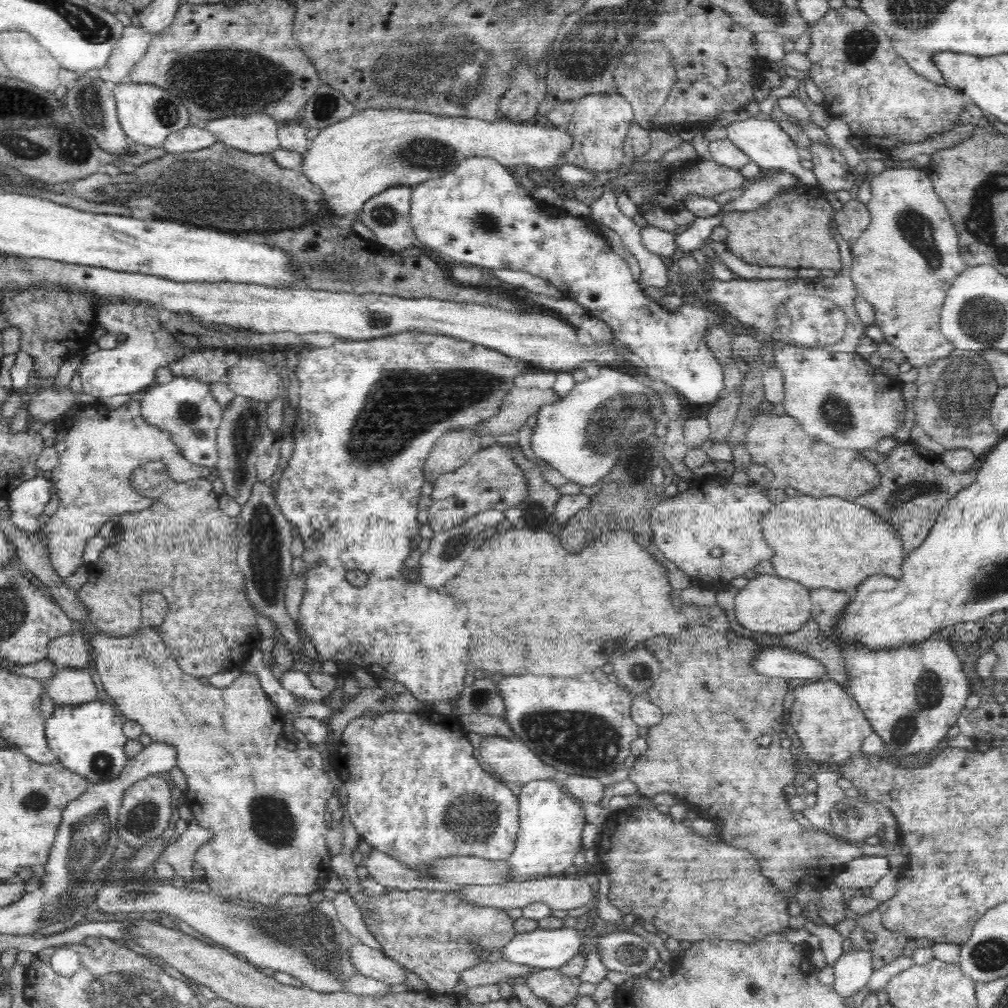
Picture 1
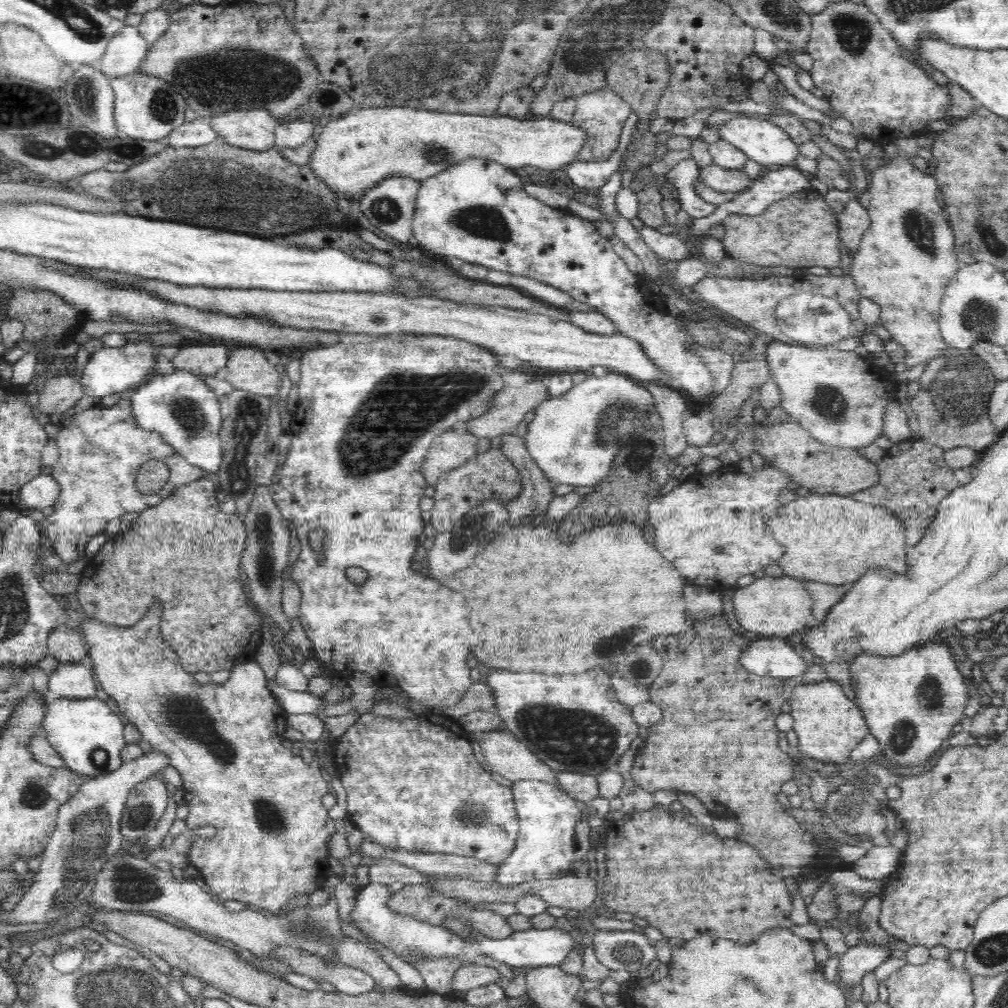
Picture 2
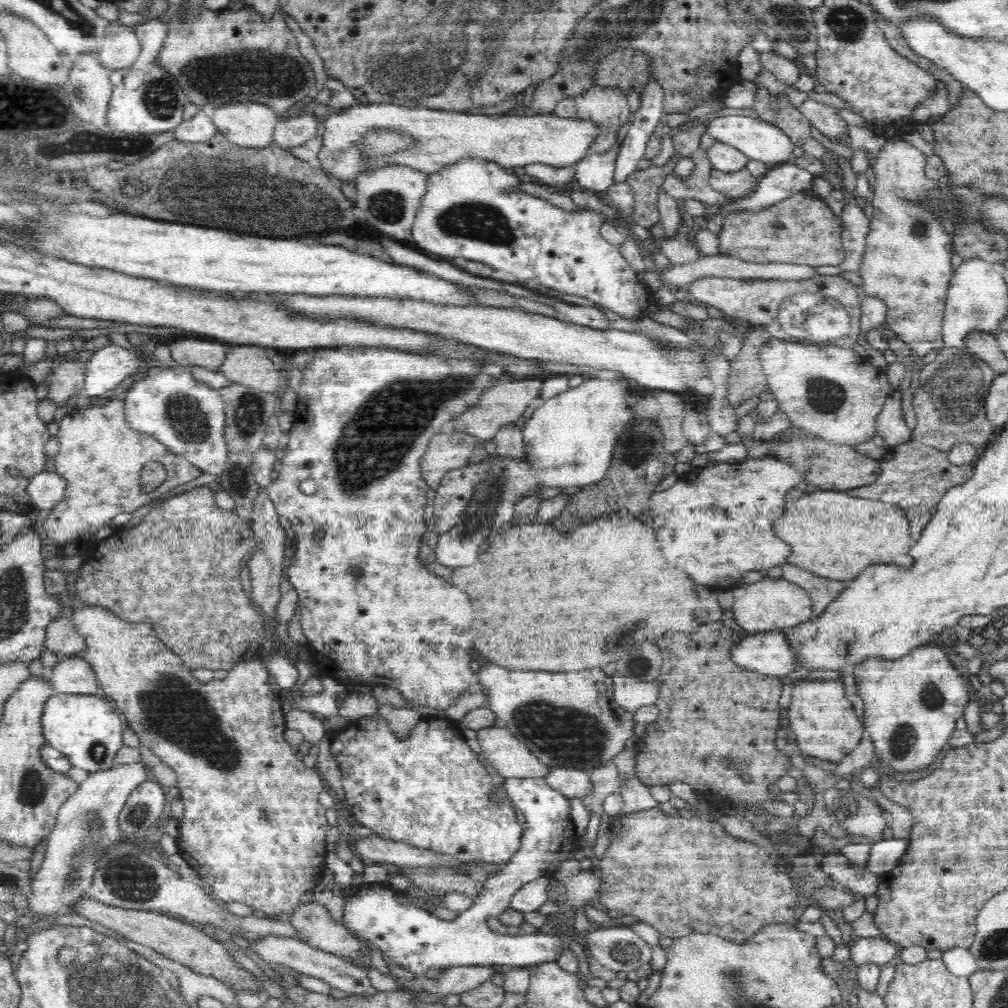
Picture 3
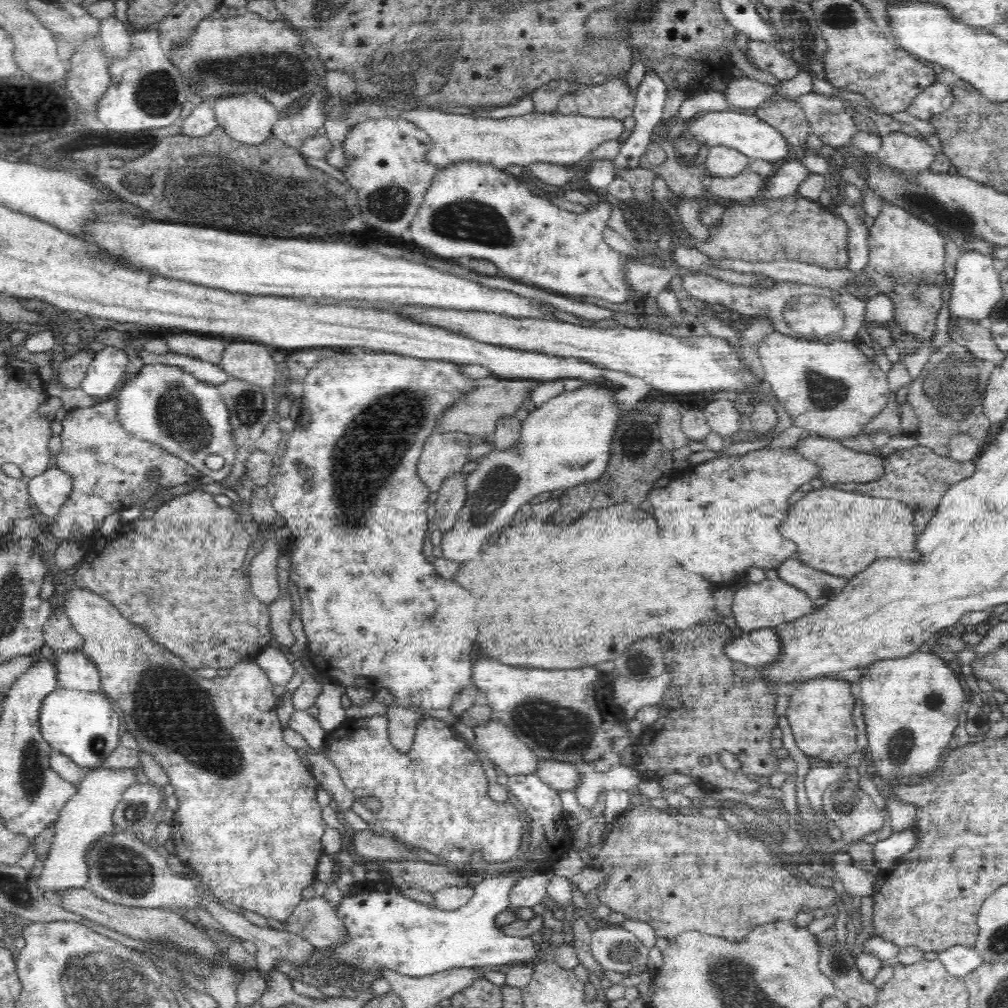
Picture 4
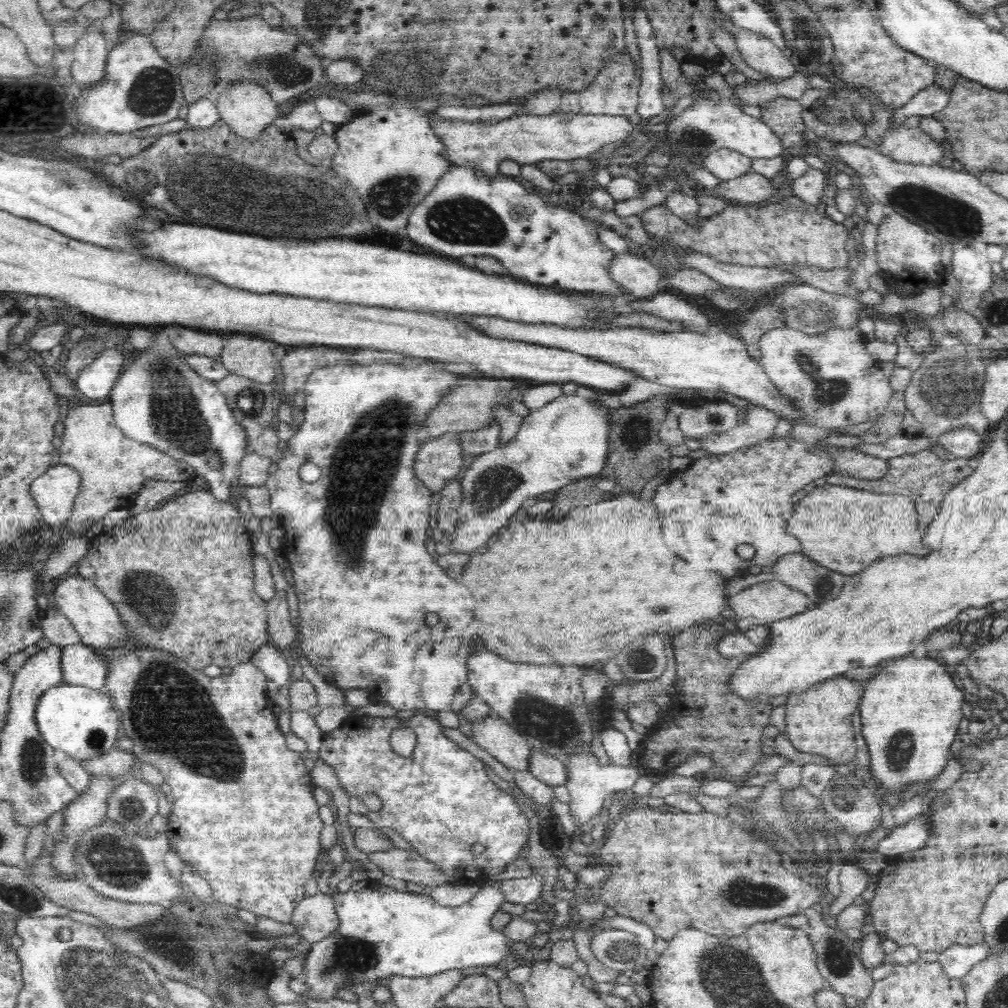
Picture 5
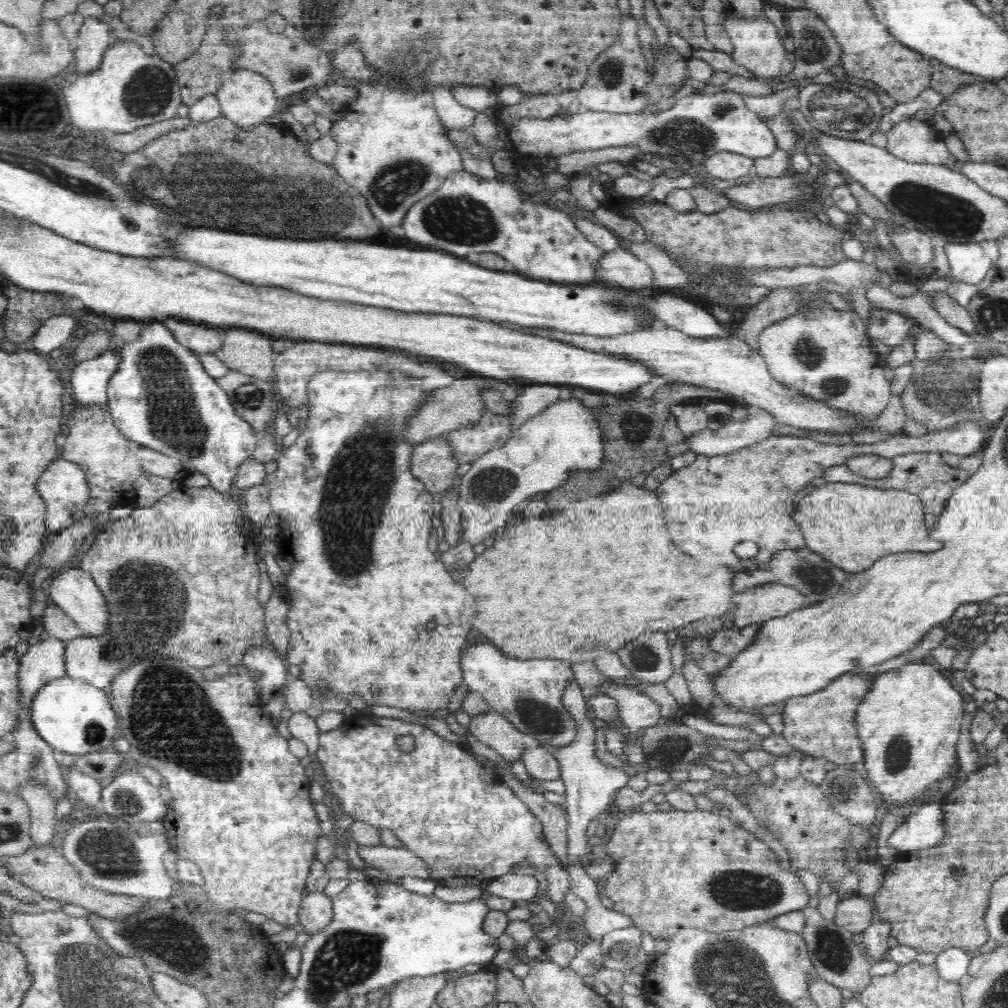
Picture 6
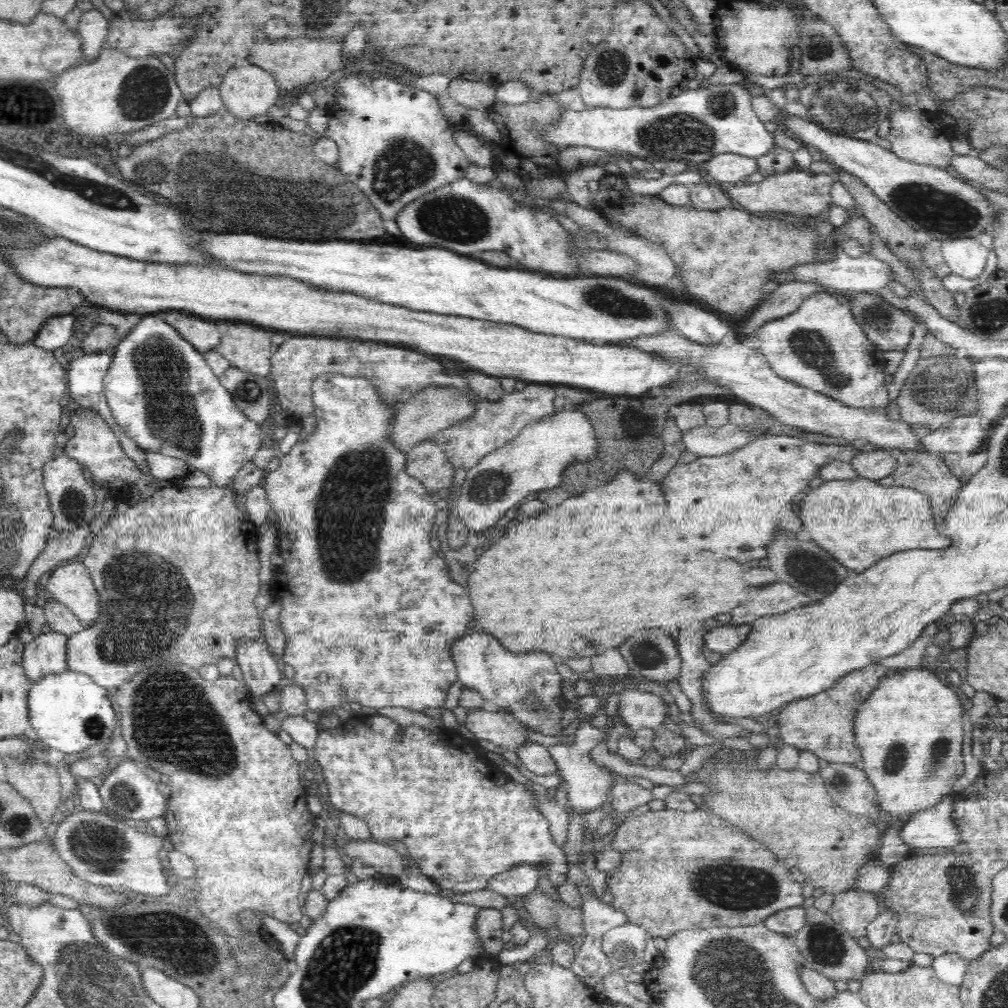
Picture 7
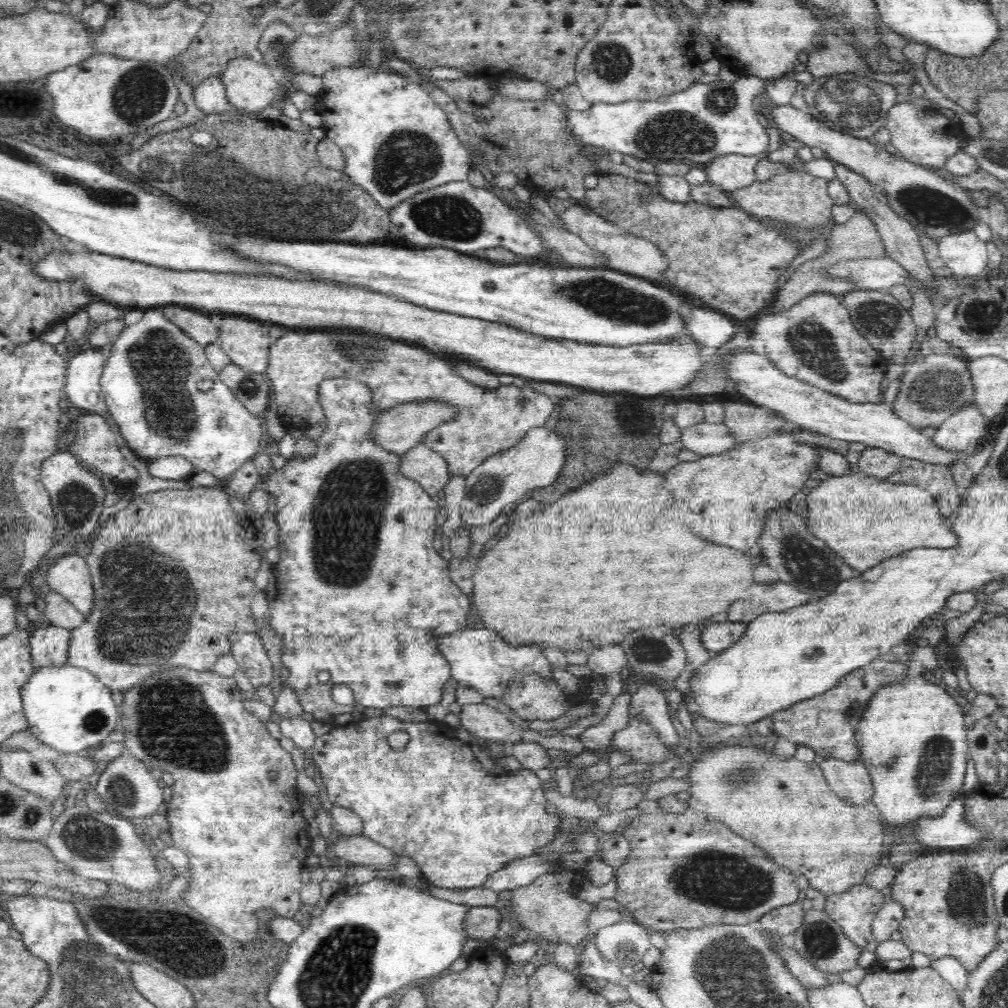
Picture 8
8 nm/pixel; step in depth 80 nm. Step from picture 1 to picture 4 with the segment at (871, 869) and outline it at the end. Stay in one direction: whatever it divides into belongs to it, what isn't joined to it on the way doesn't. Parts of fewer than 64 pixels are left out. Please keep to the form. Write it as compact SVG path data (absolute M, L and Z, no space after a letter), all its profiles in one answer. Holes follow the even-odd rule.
M914 827L893 831L890 837L873 844L874 856L880 870L893 869L900 859L916 846Z

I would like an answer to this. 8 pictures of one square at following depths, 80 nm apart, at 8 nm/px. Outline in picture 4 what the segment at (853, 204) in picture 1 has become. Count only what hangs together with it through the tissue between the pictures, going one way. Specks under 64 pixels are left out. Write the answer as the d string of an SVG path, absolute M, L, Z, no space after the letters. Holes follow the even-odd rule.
M843 200L836 209L849 227L848 238L846 238L849 258L844 267L854 272L860 271L867 266L869 260L869 231L864 220L860 218L858 212L848 200Z

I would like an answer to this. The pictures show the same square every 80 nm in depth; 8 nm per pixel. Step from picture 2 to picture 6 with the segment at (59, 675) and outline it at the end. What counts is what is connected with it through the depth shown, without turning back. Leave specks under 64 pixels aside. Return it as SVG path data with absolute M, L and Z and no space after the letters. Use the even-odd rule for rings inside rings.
M210 486L186 487L186 490L182 490L182 492L174 491L169 496L164 496L164 498L157 500L152 507L136 507L128 516L118 520L109 518L85 553L86 555L82 558L79 567L92 575L96 586L103 592L107 602L107 611L109 612L108 626L102 636L96 636L96 638L82 636L74 638L70 642L65 642L67 676L75 680L84 680L87 684L104 689L112 685L116 676L126 671L127 667L132 667L142 660L146 660L146 658L152 660L156 656L166 656L166 652L162 652L163 645L166 646L170 656L174 656L175 659L186 662L189 666L198 670L212 667L220 662L230 666L242 667L242 658L244 658L246 650L265 645L265 607L257 599L258 586L260 584L260 571L258 570L258 564L256 564L258 560L257 539L254 538L250 522L240 509L240 506L232 500L230 494L220 493Z

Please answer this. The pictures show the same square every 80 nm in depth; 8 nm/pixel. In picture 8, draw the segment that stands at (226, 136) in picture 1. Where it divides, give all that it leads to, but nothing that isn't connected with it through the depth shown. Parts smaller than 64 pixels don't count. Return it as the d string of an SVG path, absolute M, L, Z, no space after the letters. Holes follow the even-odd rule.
M250 56L230 59L220 77L224 87L226 87L226 99L234 107L242 109L250 116L264 110L267 106L278 104L279 93L281 92L280 82L282 80L263 61L254 61L250 59Z

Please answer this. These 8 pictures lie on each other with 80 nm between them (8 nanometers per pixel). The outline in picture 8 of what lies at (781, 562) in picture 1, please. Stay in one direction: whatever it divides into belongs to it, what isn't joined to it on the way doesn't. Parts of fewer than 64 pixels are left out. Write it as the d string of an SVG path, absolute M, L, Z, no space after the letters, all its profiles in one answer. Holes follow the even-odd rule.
M859 470L844 476L829 476L812 489L806 502L808 514L804 516L812 536L824 541L828 548L860 572L912 549L949 549L958 544L958 536L950 528L949 520L940 513L936 498L915 484L894 484Z

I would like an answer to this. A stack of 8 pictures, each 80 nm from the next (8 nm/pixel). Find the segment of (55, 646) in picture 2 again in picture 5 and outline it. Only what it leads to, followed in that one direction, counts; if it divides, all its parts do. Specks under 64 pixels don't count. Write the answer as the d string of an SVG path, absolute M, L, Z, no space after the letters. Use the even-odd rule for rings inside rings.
M46 610L41 622L43 636L55 646L70 647L70 644L82 643L82 637L70 622L70 619L57 610Z

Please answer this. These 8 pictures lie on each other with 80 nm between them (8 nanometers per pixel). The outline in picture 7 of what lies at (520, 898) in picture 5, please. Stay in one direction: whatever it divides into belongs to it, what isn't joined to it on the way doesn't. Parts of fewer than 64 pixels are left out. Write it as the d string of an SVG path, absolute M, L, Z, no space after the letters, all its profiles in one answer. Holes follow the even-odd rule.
M520 863L506 872L493 876L485 887L502 896L524 896L532 892L540 880L540 872L530 863Z

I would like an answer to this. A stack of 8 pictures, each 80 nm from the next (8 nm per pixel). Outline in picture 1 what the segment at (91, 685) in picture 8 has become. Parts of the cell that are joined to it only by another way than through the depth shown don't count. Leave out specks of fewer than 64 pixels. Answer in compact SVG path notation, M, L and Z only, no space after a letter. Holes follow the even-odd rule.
M94 700L94 702L78 704L78 706L56 707L52 716L45 720L45 735L48 739L48 746L56 755L58 762L70 771L86 778L91 784L100 784L100 782L118 777L129 759L124 754L124 747L128 739L123 733L123 722L124 719L118 713L116 706Z

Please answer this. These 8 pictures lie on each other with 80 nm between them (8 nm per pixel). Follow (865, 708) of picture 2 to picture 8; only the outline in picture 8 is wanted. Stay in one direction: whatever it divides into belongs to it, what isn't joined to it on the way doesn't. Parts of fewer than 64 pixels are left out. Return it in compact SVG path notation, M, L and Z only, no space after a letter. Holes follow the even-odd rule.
M921 675L915 678L908 678L906 681L884 686L874 694L874 697L869 701L862 721L858 723L855 740L857 750L859 751L858 758L871 777L874 790L871 801L876 805L877 810L881 812L885 824L896 828L898 826L902 827L915 824L915 821L918 820L918 818L922 818L922 816L940 816L944 814L944 811L948 808L952 800L962 792L966 776L966 762L968 762L966 758L970 751L970 744L967 738L968 728L965 726L965 718L966 715L963 714L963 709L960 708L952 696L946 692L946 689L936 686L936 684L930 684L930 682L926 681Z

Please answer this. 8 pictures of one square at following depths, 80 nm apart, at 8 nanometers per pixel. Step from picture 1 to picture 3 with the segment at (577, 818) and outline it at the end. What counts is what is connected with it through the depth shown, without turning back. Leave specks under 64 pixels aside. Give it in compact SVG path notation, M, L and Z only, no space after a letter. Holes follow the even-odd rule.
M510 778L503 786L510 802L524 814L520 848L495 875L484 881L483 889L473 903L459 912L454 920L442 920L424 908L400 901L399 888L360 889L345 902L344 925L360 942L365 952L370 944L380 948L385 960L402 966L408 972L423 976L432 968L452 966L503 965L529 967L555 961L564 948L561 938L537 932L529 923L522 924L522 933L499 935L490 930L489 919L498 918L507 908L514 893L531 880L551 876L560 862L578 855L577 835L570 815L568 797L552 788L543 778Z

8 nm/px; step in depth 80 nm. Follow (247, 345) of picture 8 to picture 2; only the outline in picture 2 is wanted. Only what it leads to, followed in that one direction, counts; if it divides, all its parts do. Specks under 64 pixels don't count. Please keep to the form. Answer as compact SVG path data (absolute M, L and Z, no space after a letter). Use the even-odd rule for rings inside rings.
M237 345L232 347L220 375L234 389L272 397L281 387L281 367L272 365L262 354L263 349Z

